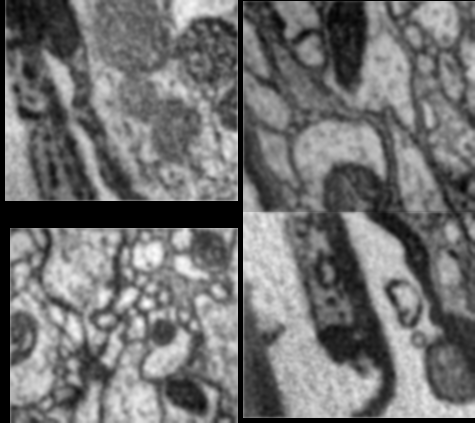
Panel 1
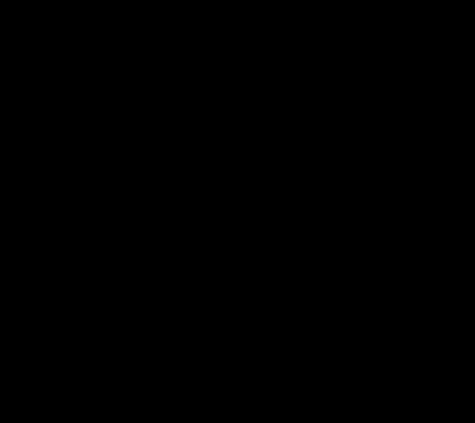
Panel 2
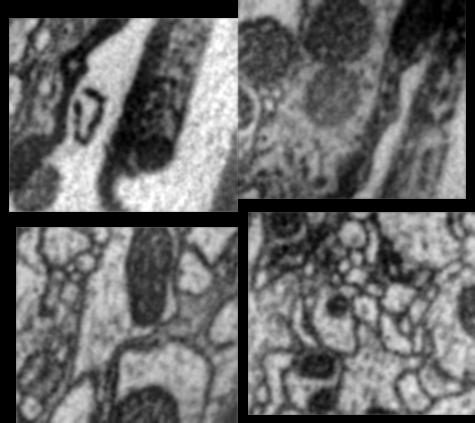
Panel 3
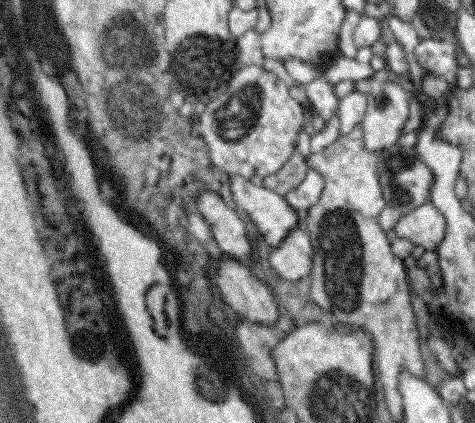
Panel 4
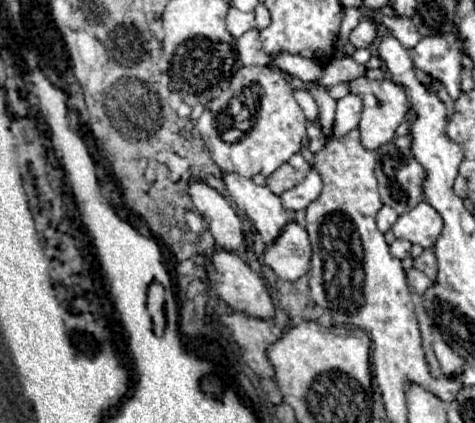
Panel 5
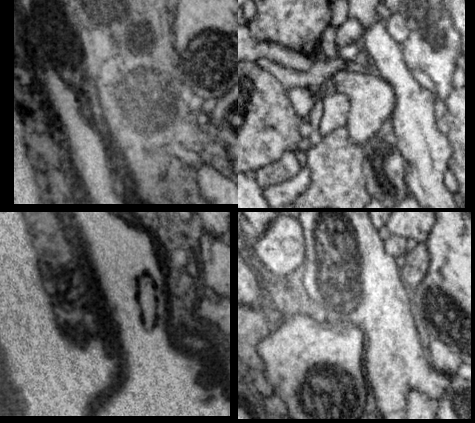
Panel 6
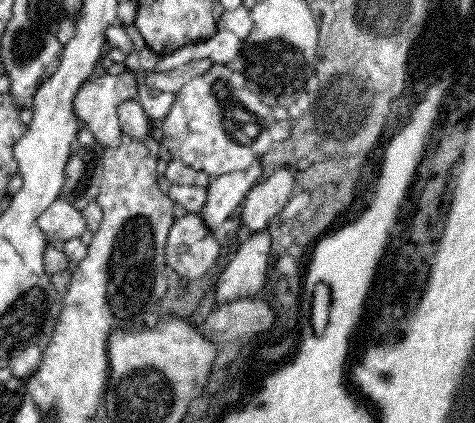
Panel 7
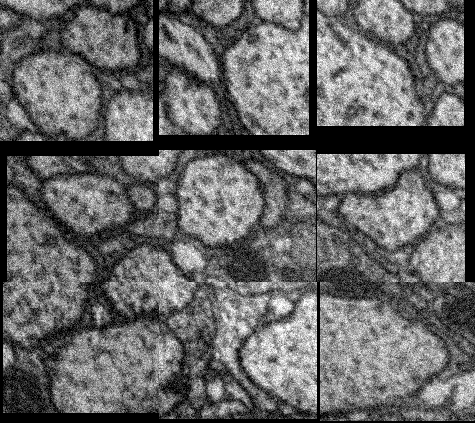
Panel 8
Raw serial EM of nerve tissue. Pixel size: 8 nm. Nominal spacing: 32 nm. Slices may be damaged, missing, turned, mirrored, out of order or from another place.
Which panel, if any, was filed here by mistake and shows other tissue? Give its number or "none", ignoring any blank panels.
8

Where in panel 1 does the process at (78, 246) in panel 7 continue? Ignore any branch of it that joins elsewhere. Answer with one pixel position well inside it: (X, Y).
(413, 35)

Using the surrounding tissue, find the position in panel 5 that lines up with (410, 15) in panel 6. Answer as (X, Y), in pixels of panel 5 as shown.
(420, 19)

